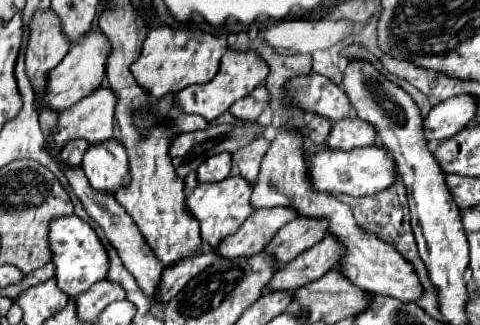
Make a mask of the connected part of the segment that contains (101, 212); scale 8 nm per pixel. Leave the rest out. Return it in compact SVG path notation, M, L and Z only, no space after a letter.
M59 162L59 168L65 172L65 176L67 176L71 188L73 188L73 192L75 192L77 198L81 200L83 208L87 210L87 214L101 226L101 230L105 232L109 244L117 250L117 254L119 254L119 258L121 258L121 262L123 262L123 266L135 276L137 284L139 284L141 290L147 294L147 298L149 298L153 304L157 304L153 298L155 298L155 292L157 292L157 286L159 286L159 280L161 280L161 274L163 274L163 264L159 264L159 260L155 258L153 250L145 244L145 240L143 240L143 236L139 234L137 226L133 224L131 216L129 216L127 212L123 212L123 206L119 206L119 202L117 202L113 196L109 196L109 194L105 194L105 192L93 190L93 188L89 186L89 182L87 182L87 178L85 178L85 174L83 174L81 168L71 168L71 170L69 170L67 166L63 168L61 162Z

